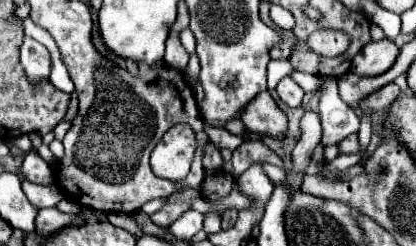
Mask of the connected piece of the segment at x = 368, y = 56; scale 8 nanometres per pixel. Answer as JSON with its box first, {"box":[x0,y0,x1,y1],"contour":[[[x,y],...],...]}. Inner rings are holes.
{"box":[351,39,399,77],"contour":[[[383,39],[377,43],[371,41],[353,57],[351,73],[361,77],[377,77],[387,69],[391,69],[391,65],[397,59],[397,53],[399,53],[399,47],[389,39]]]}

